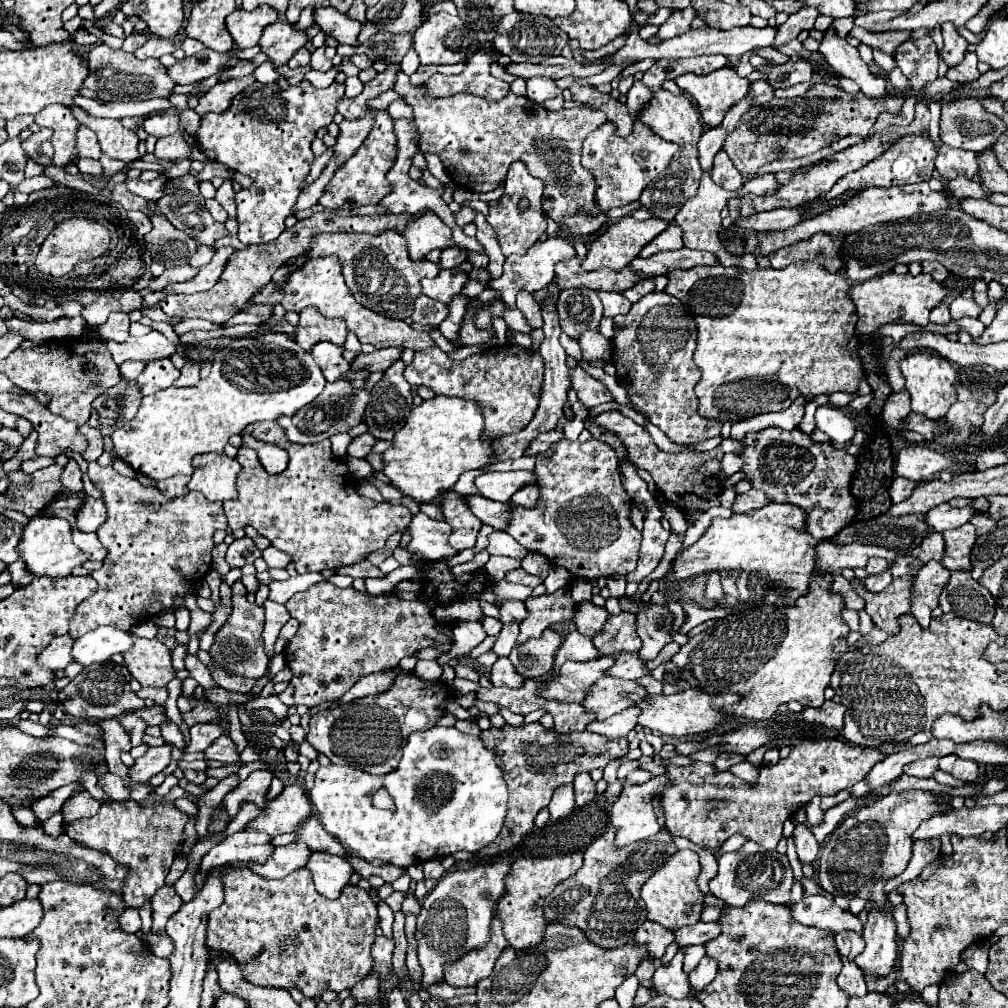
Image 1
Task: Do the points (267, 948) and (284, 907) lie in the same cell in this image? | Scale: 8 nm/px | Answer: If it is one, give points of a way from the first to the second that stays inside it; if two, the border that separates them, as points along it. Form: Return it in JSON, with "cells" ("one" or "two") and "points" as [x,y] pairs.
{"cells":"one","points":[[281,930]]}

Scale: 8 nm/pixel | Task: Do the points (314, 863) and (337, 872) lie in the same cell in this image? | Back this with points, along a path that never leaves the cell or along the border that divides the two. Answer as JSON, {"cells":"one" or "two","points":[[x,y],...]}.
{"cells":"one","points":[[326,867]]}

